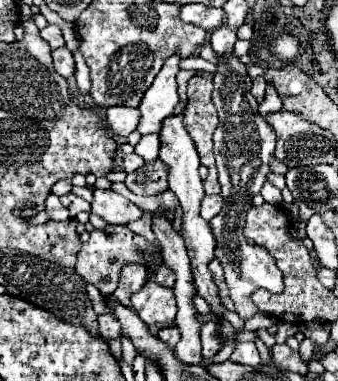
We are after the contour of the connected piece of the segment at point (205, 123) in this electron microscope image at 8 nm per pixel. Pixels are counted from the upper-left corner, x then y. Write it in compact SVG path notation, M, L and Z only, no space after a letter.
M194 75L188 81L188 105L184 109L184 125L196 145L200 163L208 167L208 177L204 179L206 195L218 195L220 183L212 155L212 135L218 127L218 115L212 103L212 79Z

